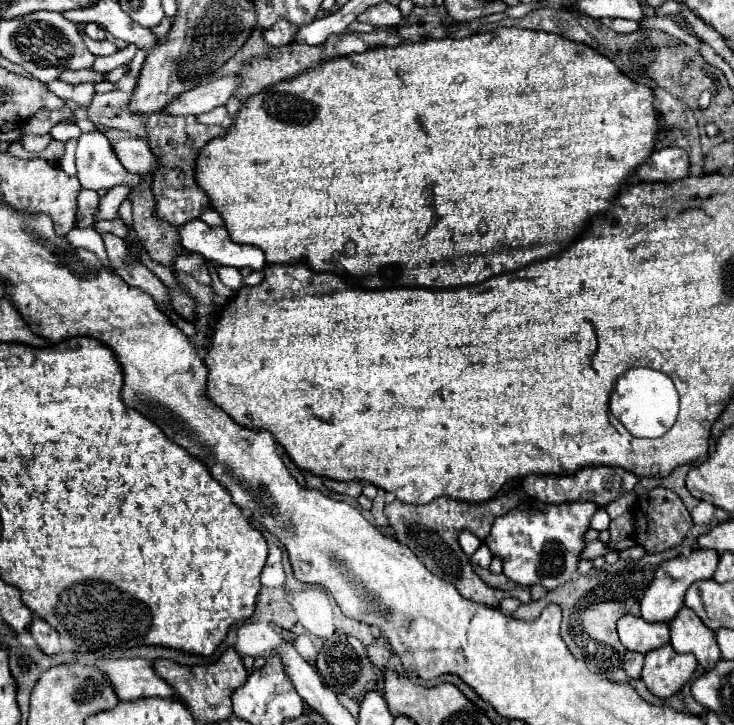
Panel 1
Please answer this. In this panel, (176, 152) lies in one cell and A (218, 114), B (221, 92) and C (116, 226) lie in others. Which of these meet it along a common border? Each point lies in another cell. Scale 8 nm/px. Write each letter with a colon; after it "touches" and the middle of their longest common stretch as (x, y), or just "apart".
A: touches (208, 124)
B: touches (177, 115)
C: apart

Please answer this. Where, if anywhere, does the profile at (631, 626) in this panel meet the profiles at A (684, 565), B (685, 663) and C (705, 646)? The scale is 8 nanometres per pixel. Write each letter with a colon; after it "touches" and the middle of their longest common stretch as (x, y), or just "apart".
A: touches (652, 621)
B: touches (657, 647)
C: touches (669, 632)

